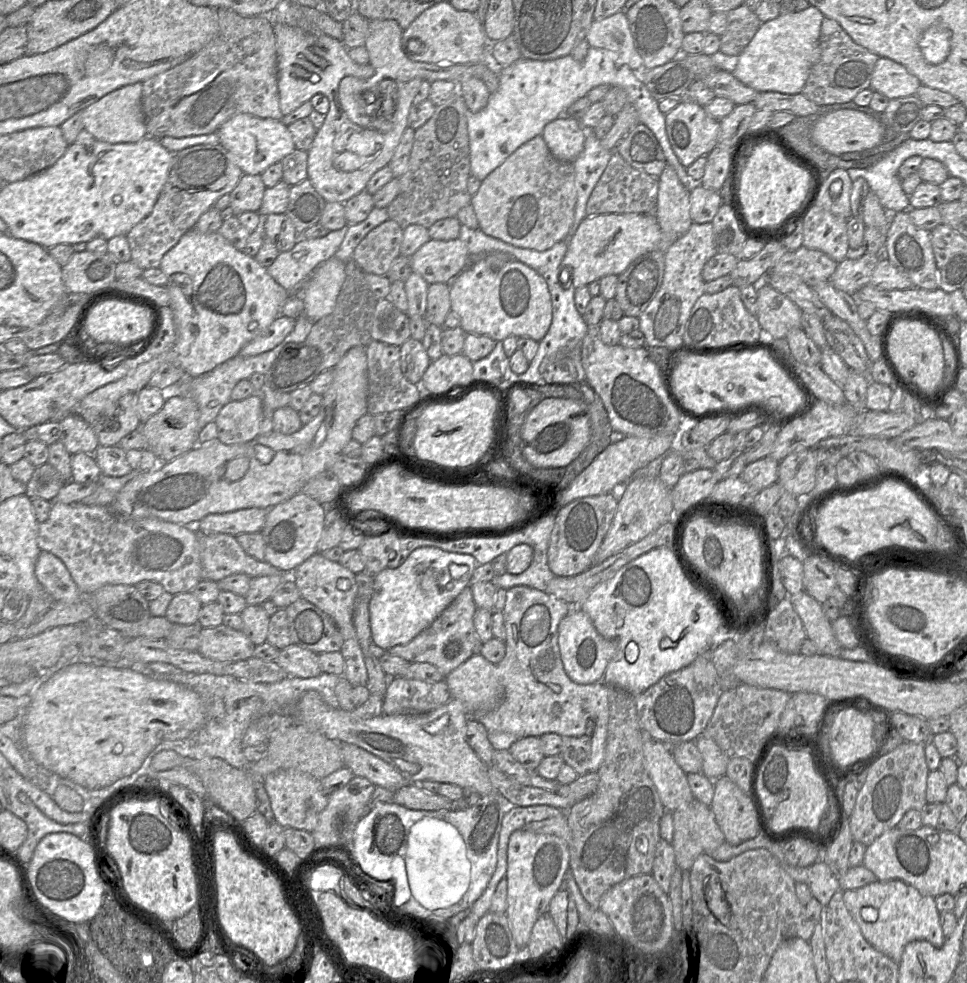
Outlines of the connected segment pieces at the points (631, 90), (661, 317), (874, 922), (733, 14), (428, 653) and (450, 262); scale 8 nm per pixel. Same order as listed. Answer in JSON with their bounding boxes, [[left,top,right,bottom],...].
[[466,47,695,191],[639,223,718,347],[843,880,946,964],[720,4,761,56],[387,586,482,677],[411,238,470,285]]

